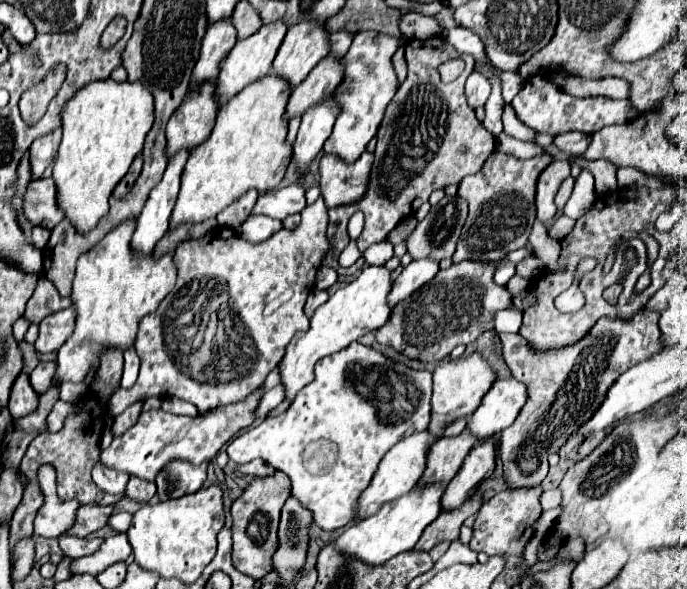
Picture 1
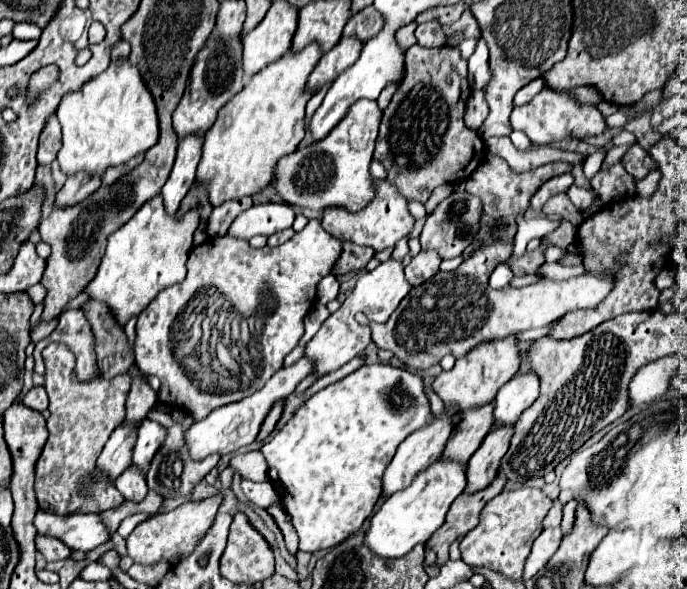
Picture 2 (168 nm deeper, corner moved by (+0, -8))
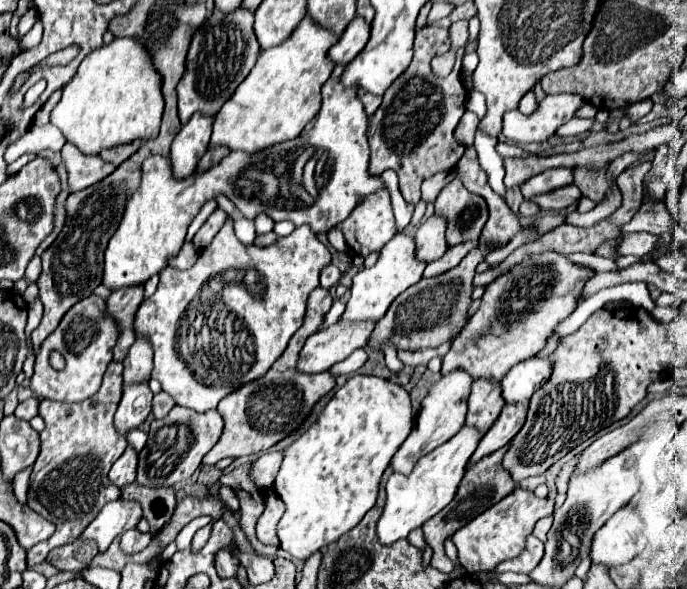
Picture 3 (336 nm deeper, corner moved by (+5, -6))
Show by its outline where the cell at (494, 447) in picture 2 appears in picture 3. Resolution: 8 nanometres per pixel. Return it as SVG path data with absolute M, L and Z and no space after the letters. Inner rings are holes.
M505 404L505 408L501 410L499 418L495 420L495 424L481 438L481 442L479 442L477 450L473 452L473 456L471 456L467 466L471 466L473 462L479 462L483 456L489 456L495 450L507 446L511 442L511 438L521 430L521 426L525 422L525 414L527 414L525 404Z

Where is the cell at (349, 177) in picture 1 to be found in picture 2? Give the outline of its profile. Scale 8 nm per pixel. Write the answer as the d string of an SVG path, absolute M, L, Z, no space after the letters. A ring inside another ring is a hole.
M376 180L376 196L374 200L356 214L346 214L342 212L342 208L326 208L324 218L322 218L322 228L342 240L342 242L354 242L358 246L370 246L376 252L384 250L384 248L394 248L396 242L400 238L404 238L406 234L412 232L414 226L414 218L408 212L406 206L406 198L398 192L398 188L386 180Z

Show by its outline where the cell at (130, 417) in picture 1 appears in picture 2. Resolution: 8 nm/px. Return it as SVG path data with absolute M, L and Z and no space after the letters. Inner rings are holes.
M134 378L126 400L126 422L142 420L156 404L156 392L144 378Z

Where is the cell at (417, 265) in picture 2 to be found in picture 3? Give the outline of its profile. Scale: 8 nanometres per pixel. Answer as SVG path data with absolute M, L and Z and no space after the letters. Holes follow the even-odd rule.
M431 216L415 232L415 258L429 264L441 258L445 250L445 220L439 216Z

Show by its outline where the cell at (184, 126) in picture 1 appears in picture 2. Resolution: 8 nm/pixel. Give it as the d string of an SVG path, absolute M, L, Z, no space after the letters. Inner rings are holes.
M212 32L212 36L206 40L204 48L196 54L196 62L192 66L186 92L184 92L178 108L172 114L174 130L176 130L178 138L190 136L190 134L204 134L208 128L212 128L218 110L242 88L244 88L242 34L232 40L224 40L218 32Z

